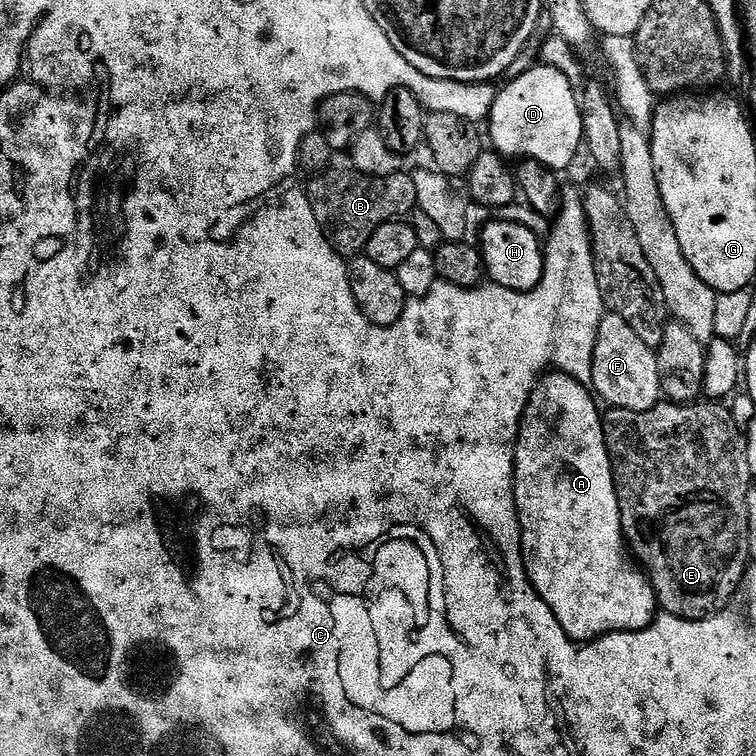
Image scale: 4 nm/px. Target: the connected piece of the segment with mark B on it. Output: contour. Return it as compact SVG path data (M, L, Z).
M348 154L333 155L326 171L309 180L312 181L306 187L306 203L324 237L345 258L361 255L378 226L391 220L404 220L417 211L415 186L407 171L389 176L362 174Z

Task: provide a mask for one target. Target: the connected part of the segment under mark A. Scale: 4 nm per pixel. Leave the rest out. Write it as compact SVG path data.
M549 371L537 380L528 399L524 417L520 420L520 432L516 435L514 487L516 511L520 514L520 547L524 554L524 571L528 574L528 581L532 583L533 590L540 595L542 602L546 602L546 606L550 606L554 618L558 618L564 633L577 642L591 642L600 639L601 636L609 636L612 632L641 632L643 628L650 627L658 615L652 585L626 551L624 531L619 518L618 494L615 492L614 474L611 472L611 458L607 453L606 438L603 434L602 412L601 409L596 409L596 404L598 405L597 397L590 391L589 385L578 382L565 372Z

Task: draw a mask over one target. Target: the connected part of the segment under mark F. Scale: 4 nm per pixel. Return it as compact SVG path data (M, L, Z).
M606 314L598 326L590 388L603 403L605 400L608 408L646 411L662 400L656 353L638 338L638 334L634 334L634 330L630 330L630 325L622 318Z

